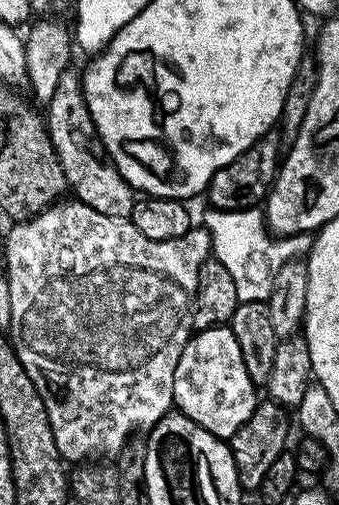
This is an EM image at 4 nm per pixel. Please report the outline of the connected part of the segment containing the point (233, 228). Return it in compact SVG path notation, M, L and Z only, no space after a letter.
M245 207L242 211L207 210L204 226L210 234L213 258L228 269L236 284L237 299L241 303L269 300L276 273L290 259L305 256L312 242L309 234L275 237L266 226L266 216L258 207Z

